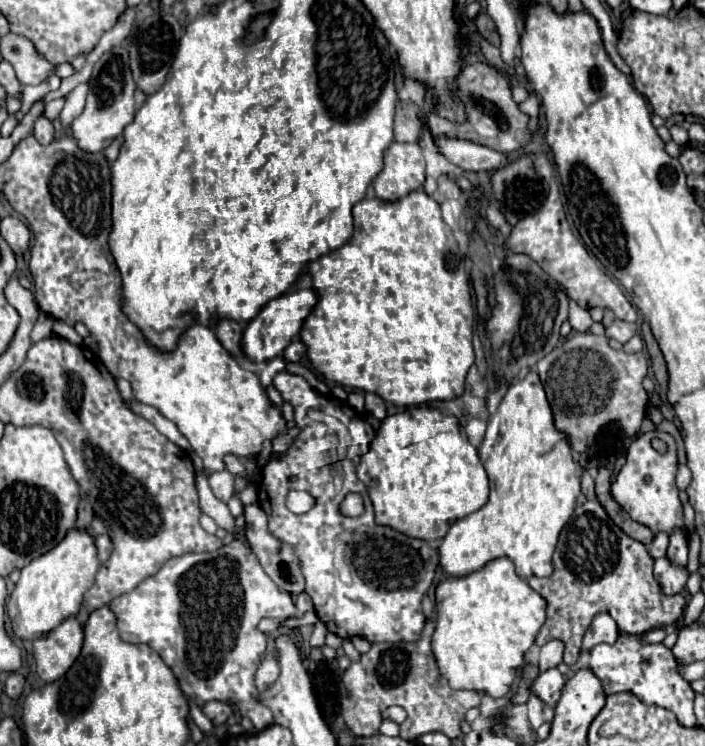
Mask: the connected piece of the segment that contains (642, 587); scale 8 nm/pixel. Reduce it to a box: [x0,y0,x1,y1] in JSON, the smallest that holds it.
[528,500,684,666]

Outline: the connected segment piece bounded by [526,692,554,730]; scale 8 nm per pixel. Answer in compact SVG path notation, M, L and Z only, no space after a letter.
M534 692L526 704L528 704L528 718L530 718L530 724L534 730L538 730L544 722L552 722L554 710L550 706L546 706L542 700L538 700L538 696L534 696Z

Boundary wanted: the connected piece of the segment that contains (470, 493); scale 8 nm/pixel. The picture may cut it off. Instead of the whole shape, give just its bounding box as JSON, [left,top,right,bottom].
[358,406,488,542]

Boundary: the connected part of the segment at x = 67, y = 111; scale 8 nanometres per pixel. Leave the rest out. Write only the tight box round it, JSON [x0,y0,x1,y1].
[60,84,88,130]

